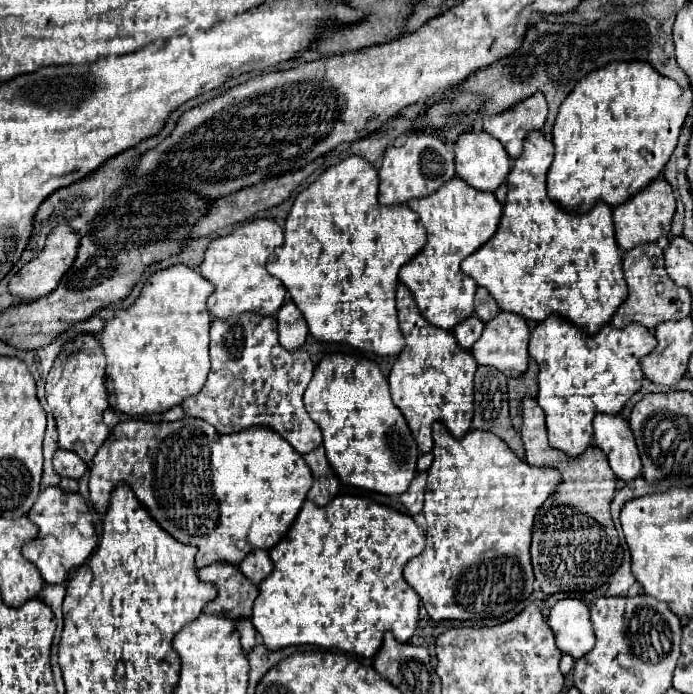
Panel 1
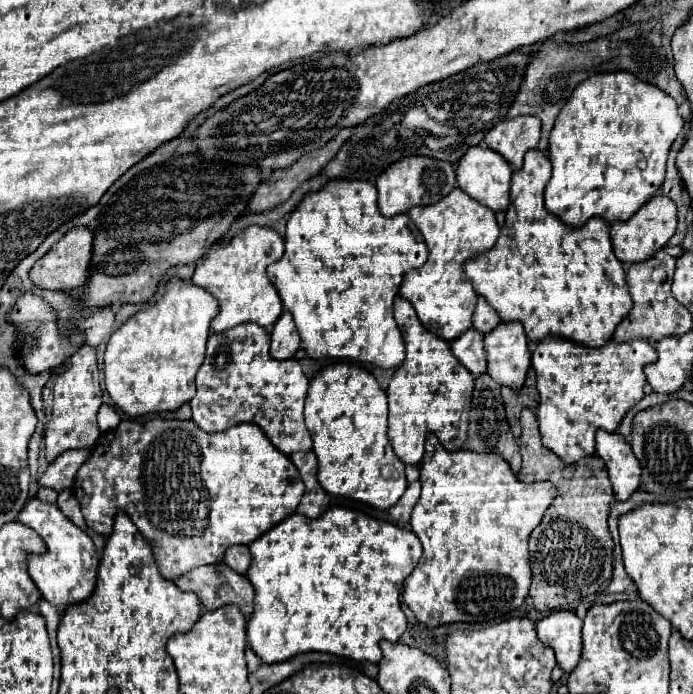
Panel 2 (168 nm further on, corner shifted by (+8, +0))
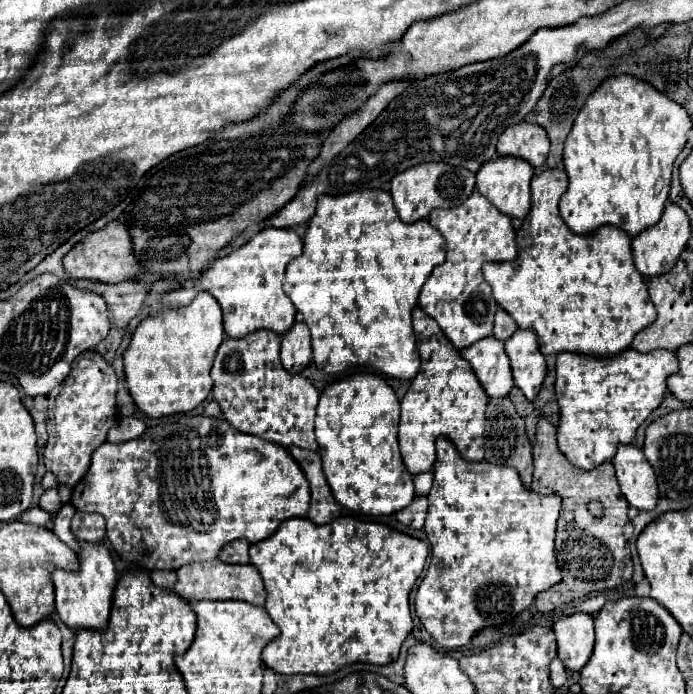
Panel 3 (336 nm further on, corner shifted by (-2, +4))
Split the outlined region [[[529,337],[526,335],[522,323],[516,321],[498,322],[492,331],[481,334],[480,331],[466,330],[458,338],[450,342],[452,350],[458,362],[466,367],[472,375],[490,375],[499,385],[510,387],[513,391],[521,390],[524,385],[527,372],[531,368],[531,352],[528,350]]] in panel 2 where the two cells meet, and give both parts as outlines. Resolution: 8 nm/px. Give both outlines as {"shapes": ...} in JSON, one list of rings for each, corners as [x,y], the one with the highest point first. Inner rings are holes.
{"shapes":[[[[498,322],[497,327],[484,334],[487,375],[501,386],[510,387],[513,391],[521,390],[531,368],[528,342],[522,323]]],[[[471,328],[450,342],[450,349],[455,358],[458,358],[458,362],[474,376],[487,374],[483,340],[484,334]]]]}

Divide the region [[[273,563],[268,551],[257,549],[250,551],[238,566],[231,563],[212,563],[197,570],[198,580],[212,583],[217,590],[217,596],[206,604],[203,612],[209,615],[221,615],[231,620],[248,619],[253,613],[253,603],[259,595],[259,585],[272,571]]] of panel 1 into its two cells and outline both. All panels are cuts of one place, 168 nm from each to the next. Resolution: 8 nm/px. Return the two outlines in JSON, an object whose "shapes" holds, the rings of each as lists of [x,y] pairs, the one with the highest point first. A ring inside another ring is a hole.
{"shapes":[[[[264,549],[250,551],[238,565],[238,569],[240,569],[243,575],[256,586],[259,586],[260,582],[270,575],[272,568],[272,560],[268,556],[268,551]]],[[[212,563],[197,570],[198,580],[212,583],[217,596],[206,604],[203,612],[209,615],[221,615],[231,620],[248,619],[253,613],[253,603],[259,595],[259,586],[231,563]]]]}

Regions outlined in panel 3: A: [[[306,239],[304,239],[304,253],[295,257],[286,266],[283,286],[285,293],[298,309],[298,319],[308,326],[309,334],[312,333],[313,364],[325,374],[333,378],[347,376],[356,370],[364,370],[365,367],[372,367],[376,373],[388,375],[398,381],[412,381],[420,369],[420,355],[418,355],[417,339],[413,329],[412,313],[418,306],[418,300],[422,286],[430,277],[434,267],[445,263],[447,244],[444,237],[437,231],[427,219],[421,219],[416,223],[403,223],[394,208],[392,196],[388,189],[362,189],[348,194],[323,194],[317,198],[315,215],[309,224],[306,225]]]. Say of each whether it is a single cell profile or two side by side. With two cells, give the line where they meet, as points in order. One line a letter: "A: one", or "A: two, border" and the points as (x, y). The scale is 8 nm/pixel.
A: one

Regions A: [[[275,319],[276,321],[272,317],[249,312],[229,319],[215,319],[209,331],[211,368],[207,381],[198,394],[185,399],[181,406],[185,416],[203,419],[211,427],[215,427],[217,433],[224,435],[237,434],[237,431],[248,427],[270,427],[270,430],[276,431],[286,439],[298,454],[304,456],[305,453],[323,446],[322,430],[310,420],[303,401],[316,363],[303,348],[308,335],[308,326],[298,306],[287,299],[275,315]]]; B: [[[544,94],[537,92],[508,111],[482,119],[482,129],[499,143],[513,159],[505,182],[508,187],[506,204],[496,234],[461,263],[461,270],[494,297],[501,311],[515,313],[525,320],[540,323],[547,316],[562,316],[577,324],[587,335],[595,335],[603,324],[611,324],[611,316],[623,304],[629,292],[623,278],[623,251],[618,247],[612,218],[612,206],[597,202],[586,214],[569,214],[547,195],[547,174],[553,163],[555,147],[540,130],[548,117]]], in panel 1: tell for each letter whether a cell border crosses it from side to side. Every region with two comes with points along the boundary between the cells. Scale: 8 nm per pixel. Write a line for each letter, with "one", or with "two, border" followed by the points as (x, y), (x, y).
A: two, border (276, 320), (278, 341), (289, 350), (302, 347)
B: two, border (539, 132), (533, 130), (525, 137), (521, 153), (513, 160)

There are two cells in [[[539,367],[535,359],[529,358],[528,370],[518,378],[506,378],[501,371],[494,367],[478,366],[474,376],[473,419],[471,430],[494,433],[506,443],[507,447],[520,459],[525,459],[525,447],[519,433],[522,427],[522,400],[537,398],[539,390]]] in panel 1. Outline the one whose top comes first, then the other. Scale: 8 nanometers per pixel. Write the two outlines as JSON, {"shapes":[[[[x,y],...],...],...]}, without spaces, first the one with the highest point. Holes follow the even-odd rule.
{"shapes":[[[[529,358],[528,370],[521,377],[507,378],[509,395],[509,412],[512,426],[515,431],[522,427],[522,400],[526,398],[537,398],[539,390],[539,367],[535,359]]],[[[478,366],[474,376],[473,419],[471,430],[488,431],[494,433],[506,443],[507,447],[520,459],[525,459],[525,447],[519,431],[512,426],[509,412],[509,395],[507,378],[504,373],[494,367]]]]}

